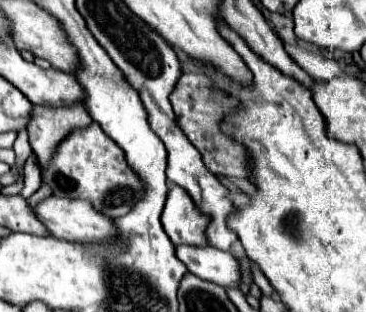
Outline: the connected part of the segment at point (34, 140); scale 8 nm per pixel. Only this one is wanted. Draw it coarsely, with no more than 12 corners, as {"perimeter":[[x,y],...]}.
{"perimeter":[[82,103],[34,105],[28,123],[40,165],[74,129],[92,119]]}

